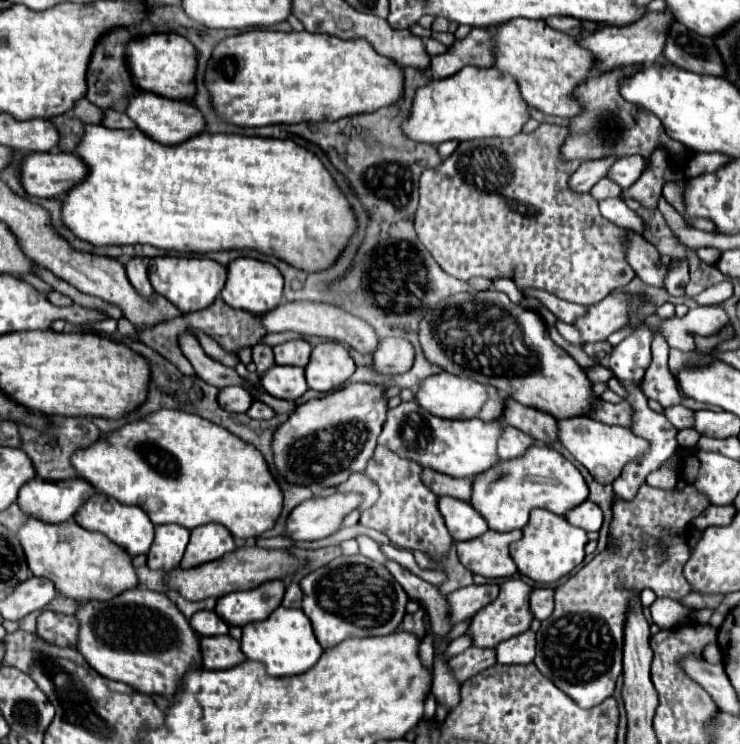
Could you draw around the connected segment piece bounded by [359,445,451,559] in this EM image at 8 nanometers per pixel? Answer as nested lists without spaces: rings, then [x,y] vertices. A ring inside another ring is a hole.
[[[377,445],[375,455],[369,459],[365,475],[379,487],[379,499],[373,507],[361,511],[359,523],[363,527],[377,529],[389,537],[389,541],[403,549],[427,551],[433,559],[441,559],[451,545],[451,535],[443,523],[443,515],[437,509],[437,497],[421,481],[423,467],[415,461],[397,457],[397,453]]]

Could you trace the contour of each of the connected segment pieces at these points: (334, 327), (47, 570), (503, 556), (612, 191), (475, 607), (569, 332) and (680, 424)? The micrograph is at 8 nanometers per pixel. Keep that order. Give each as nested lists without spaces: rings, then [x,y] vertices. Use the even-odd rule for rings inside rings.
[[[297,301],[297,303],[283,303],[273,313],[265,313],[261,317],[261,325],[267,329],[267,333],[281,333],[281,331],[295,331],[301,335],[315,335],[321,339],[333,339],[347,343],[349,347],[361,351],[361,353],[373,353],[377,349],[377,335],[365,321],[359,321],[357,317],[345,313],[343,309],[327,303],[311,303],[311,301]]]
[[[29,517],[19,527],[17,539],[21,541],[27,565],[33,575],[51,579],[57,591],[71,599],[109,601],[111,597],[137,587],[137,575],[129,553],[125,553],[125,549],[117,547],[101,533],[87,531],[75,521],[51,525],[37,517]]]
[[[487,531],[483,537],[461,541],[457,543],[459,561],[469,569],[471,573],[499,579],[499,577],[513,577],[517,573],[517,565],[509,555],[509,545],[515,539],[521,539],[521,531]]]
[[[603,177],[599,183],[593,186],[591,195],[593,195],[597,201],[603,201],[603,199],[607,199],[607,197],[621,197],[621,187]]]
[[[469,585],[447,595],[449,607],[449,625],[471,619],[479,609],[493,601],[499,593],[499,585]]]
[[[557,320],[556,328],[558,332],[564,336],[564,338],[572,344],[583,346],[581,343],[581,338],[579,337],[579,332],[573,325],[566,324],[562,321]]]
[[[671,405],[669,409],[665,409],[665,417],[677,427],[677,429],[685,429],[685,427],[693,427],[693,411],[683,407],[683,405]]]

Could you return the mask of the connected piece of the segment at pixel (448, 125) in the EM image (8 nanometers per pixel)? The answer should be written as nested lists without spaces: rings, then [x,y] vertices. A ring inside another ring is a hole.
[[[465,67],[447,79],[433,79],[415,91],[409,117],[401,123],[405,137],[417,143],[437,147],[443,141],[467,141],[483,137],[513,137],[529,119],[527,103],[523,101],[513,77],[497,69]]]

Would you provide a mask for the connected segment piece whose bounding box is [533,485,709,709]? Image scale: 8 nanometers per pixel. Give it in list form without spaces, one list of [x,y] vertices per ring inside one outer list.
[[[643,485],[633,501],[623,501],[623,499],[615,497],[615,501],[613,501],[611,537],[613,537],[613,541],[617,543],[617,551],[615,551],[615,553],[613,553],[613,551],[603,551],[603,553],[595,555],[595,559],[593,559],[591,563],[587,563],[583,569],[579,569],[575,575],[571,575],[563,585],[559,585],[559,587],[555,589],[555,611],[553,611],[551,617],[547,617],[545,621],[541,621],[541,629],[537,631],[537,655],[535,655],[533,663],[537,665],[537,669],[539,669],[547,679],[551,679],[551,681],[553,681],[565,695],[569,695],[581,709],[591,709],[591,707],[603,703],[607,697],[613,695],[615,681],[617,681],[617,677],[621,675],[621,669],[623,669],[623,667],[621,667],[621,649],[623,649],[623,623],[625,623],[625,613],[627,613],[627,603],[625,603],[625,601],[629,601],[631,595],[639,595],[641,589],[645,589],[645,587],[651,589],[659,598],[668,597],[677,599],[677,601],[683,599],[687,593],[691,593],[689,583],[685,581],[685,577],[683,577],[683,573],[681,573],[685,561],[689,559],[689,545],[687,545],[685,533],[687,533],[687,525],[691,523],[691,519],[695,519],[697,513],[701,513],[707,505],[709,505],[709,503],[705,501],[705,497],[699,495],[691,485],[685,485],[683,491],[675,491],[675,489],[663,491],[663,489],[655,489],[655,487]]]

